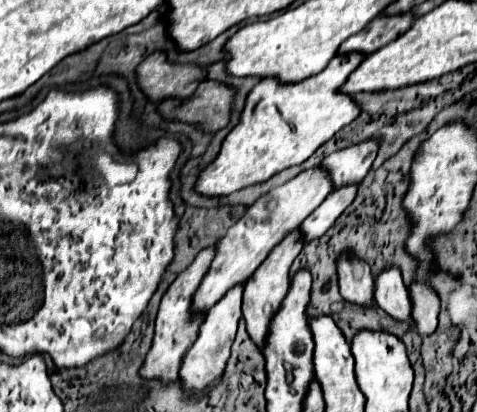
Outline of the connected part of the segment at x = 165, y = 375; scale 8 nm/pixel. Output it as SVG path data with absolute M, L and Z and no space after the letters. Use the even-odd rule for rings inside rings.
M206 248L202 250L196 260L184 270L178 274L178 278L170 284L170 288L166 290L162 302L160 302L160 310L158 310L158 318L156 318L156 328L154 328L154 342L152 342L152 348L150 352L146 354L146 360L140 368L140 376L144 380L160 380L164 382L166 386L170 382L176 382L178 380L178 368L180 368L180 362L182 362L182 356L184 352L190 348L190 344L194 342L194 338L198 336L198 328L204 320L204 316L194 316L190 314L190 298L194 294L194 290L198 288L198 282L204 278L208 266L210 266L210 260L214 258L214 248Z

